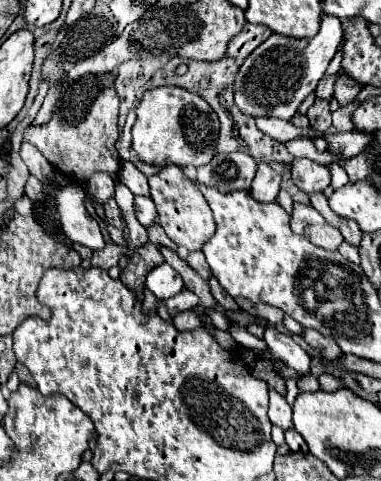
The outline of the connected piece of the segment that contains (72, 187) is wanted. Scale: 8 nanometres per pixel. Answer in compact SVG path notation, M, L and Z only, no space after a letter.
M70 183L56 191L56 207L64 235L72 243L86 245L90 249L102 249L106 245L98 221L86 209L86 193L76 183Z

